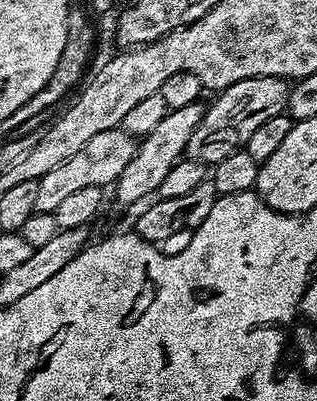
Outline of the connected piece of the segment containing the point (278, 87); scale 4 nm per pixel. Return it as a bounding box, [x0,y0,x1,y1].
[182,76,285,170]

